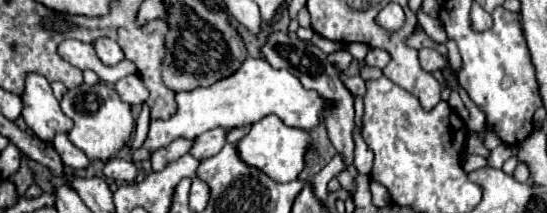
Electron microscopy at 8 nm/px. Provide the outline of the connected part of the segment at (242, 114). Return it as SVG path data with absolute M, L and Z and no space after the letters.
M251 56L245 58L245 62L237 72L233 72L223 80L217 80L207 88L199 86L191 92L177 92L175 102L177 110L173 116L169 116L167 120L149 122L149 134L145 142L137 150L133 150L133 162L149 160L155 150L169 146L175 138L193 140L195 136L211 128L227 128L227 130L247 128L269 114L279 116L281 122L287 126L311 130L319 124L321 110L327 106L327 102L319 98L317 92L303 88L301 82L291 72L273 70L265 60Z

